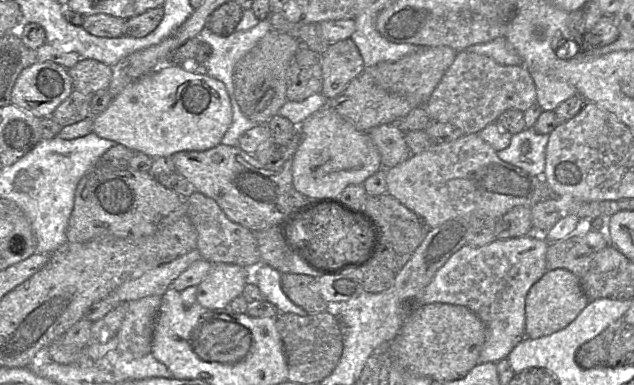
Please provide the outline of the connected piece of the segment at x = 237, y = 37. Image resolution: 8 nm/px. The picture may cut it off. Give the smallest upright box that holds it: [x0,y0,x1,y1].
[197,19,273,98]

